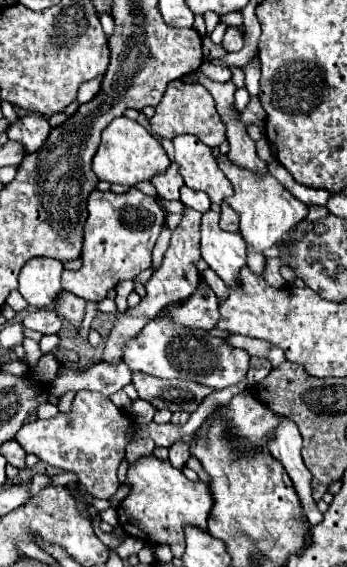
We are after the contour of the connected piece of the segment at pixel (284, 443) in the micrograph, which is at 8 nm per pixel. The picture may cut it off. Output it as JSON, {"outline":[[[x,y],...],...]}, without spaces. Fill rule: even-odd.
{"outline":[[[278,416],[278,418],[280,418],[280,426],[276,428],[274,440],[268,444],[268,450],[286,468],[288,476],[294,482],[294,490],[300,496],[306,518],[314,526],[322,520],[322,514],[318,512],[318,508],[314,504],[314,498],[312,498],[312,486],[310,486],[312,474],[300,458],[302,436],[298,432],[298,426],[290,418],[286,418],[286,416]]]}

